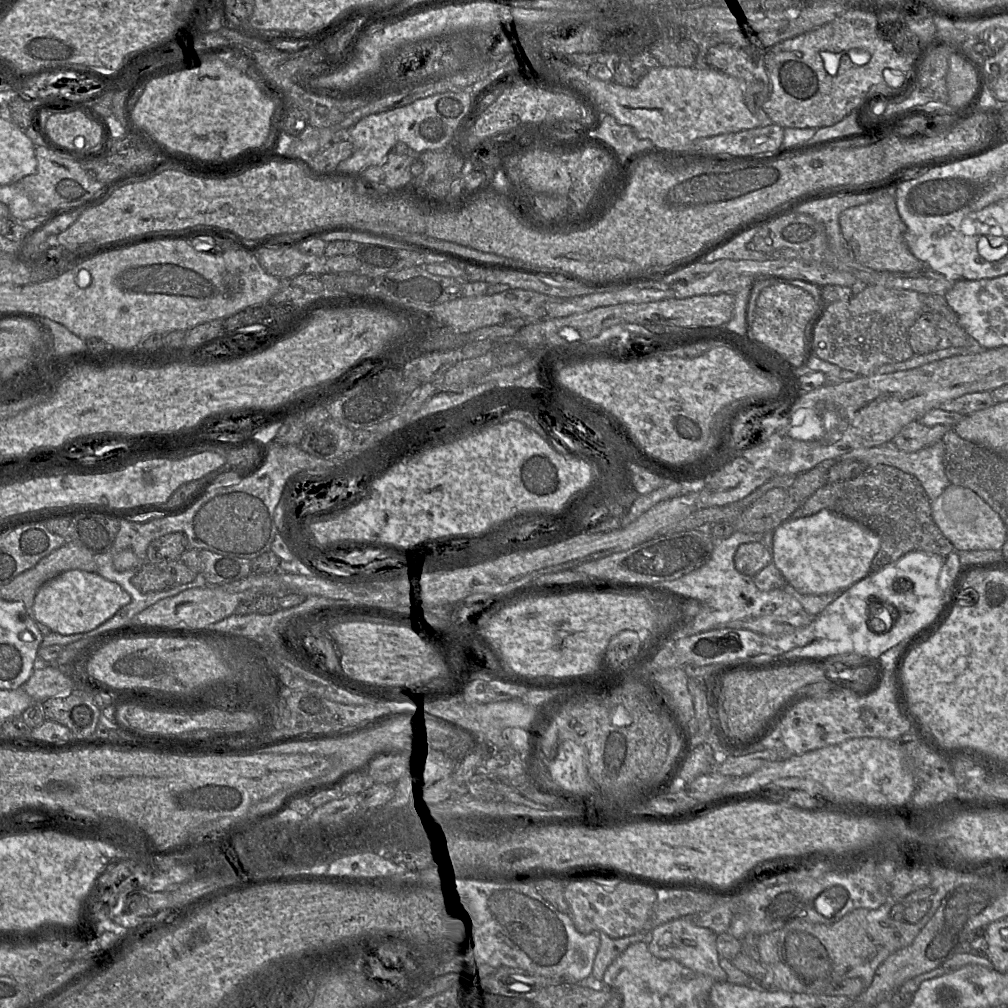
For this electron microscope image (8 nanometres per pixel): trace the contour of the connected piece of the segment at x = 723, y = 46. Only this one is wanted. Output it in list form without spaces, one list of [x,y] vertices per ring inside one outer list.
[[[723,42],[710,48],[707,61],[710,66],[743,81],[754,78],[752,57],[735,45]]]

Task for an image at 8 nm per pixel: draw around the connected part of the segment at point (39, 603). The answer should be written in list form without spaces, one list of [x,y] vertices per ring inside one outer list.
[[[73,569],[60,573],[39,588],[32,606],[32,618],[62,635],[84,633],[100,626],[130,601],[130,595],[117,583],[97,572]]]

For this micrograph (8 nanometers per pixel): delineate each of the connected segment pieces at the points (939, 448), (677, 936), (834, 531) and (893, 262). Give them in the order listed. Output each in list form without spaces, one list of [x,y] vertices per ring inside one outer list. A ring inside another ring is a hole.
[[[942,440],[936,442],[932,446],[929,446],[914,453],[906,453],[904,451],[898,450],[892,444],[890,444],[872,448],[861,448],[852,450],[851,452],[840,456],[839,459],[826,460],[818,466],[831,466],[843,460],[854,460],[863,462],[869,467],[874,467],[877,465],[892,466],[917,478],[923,486],[924,490],[926,491],[930,501],[934,501],[951,484],[945,474],[945,468],[943,463],[944,454],[945,444]]]
[[[690,916],[675,919],[651,930],[650,952],[659,959],[674,960],[683,966],[709,976],[715,982],[729,982],[728,975],[720,966],[717,937],[712,930],[693,924]]]
[[[827,509],[803,518],[789,518],[773,530],[772,563],[786,582],[808,595],[830,594],[848,589],[871,573],[872,561],[881,547],[880,537],[864,525]]]
[[[884,192],[869,203],[844,210],[839,216],[839,225],[855,259],[862,265],[890,272],[919,271],[926,266],[911,253],[906,243],[906,225],[898,213],[893,192]]]

